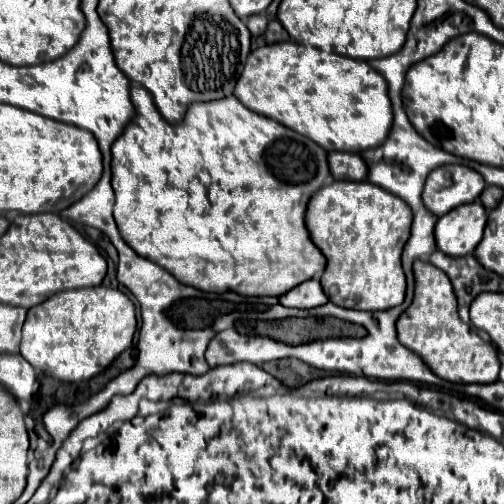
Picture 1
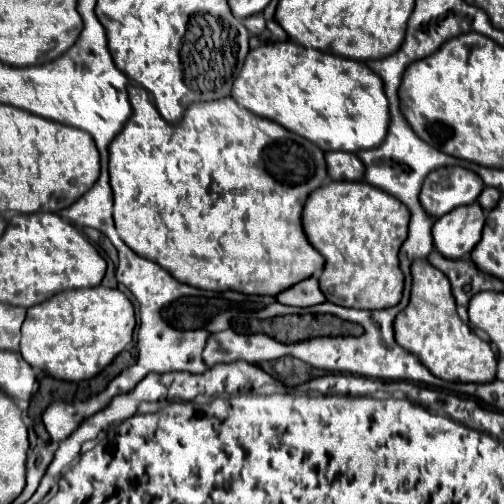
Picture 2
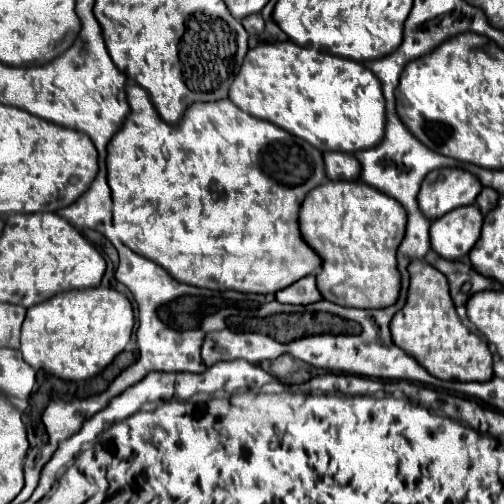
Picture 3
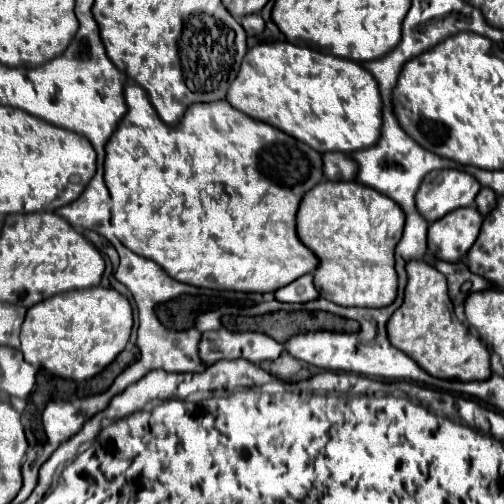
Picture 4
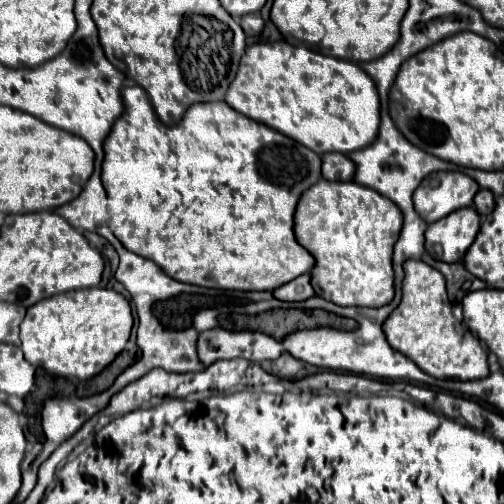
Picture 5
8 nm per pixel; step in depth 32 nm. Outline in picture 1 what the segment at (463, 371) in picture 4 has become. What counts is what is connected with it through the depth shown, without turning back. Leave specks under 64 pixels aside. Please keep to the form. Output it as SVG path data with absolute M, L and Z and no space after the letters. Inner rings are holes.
M416 260L412 270L416 280L414 298L396 322L398 342L418 354L436 376L448 382L496 382L500 368L498 354L490 342L484 342L472 326L460 320L448 276L422 260Z

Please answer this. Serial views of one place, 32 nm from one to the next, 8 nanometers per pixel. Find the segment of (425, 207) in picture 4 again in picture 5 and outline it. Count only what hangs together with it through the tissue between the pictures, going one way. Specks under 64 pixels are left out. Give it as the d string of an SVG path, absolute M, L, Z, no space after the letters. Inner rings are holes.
M432 172L430 176L426 176L420 186L416 188L412 200L414 200L414 208L420 214L420 218L426 224L432 224L444 216L448 216L454 210L460 210L464 206L472 204L472 196L480 190L480 186L466 174L462 172Z

